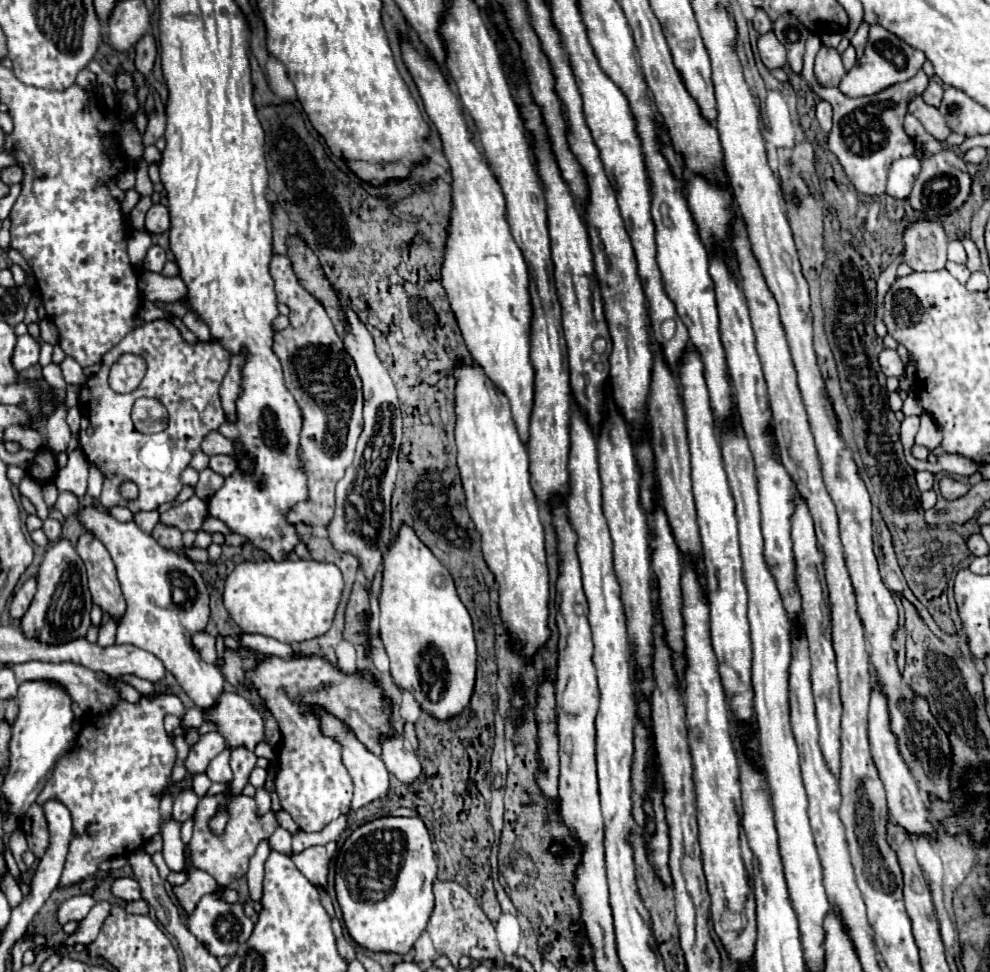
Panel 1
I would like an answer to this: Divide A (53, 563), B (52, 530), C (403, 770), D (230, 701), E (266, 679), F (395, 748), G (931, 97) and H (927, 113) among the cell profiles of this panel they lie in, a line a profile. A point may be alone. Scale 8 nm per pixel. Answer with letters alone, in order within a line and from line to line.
A
B
C F
D
E
G
H

